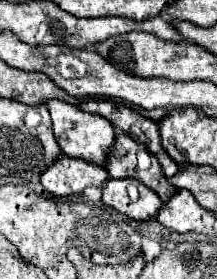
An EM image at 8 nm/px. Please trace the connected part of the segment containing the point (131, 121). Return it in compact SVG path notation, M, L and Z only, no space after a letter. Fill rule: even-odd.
M90 99L90 101L82 101L80 103L82 111L88 113L96 113L100 117L106 117L118 131L134 137L134 141L140 141L146 145L146 149L150 149L150 153L154 153L162 165L164 175L170 179L174 177L174 173L178 173L178 165L174 159L170 159L160 143L160 129L156 121L150 121L146 117L142 117L140 113L124 107L124 105L116 105L112 101L104 101L104 99Z

